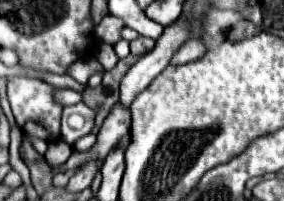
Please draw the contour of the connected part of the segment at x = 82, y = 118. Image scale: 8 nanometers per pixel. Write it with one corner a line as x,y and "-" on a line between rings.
76,104
68,106
62,110
62,128
60,128
60,138
68,144
74,144
78,138
90,134
94,126
96,110
88,108
86,104

